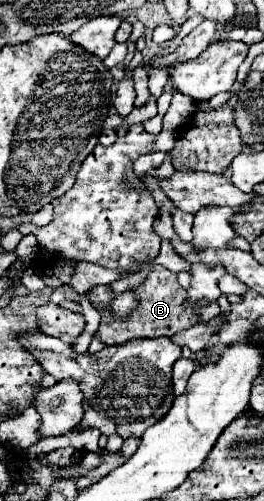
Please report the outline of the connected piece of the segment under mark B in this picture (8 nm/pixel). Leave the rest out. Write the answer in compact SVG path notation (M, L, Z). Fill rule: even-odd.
M155 266L151 270L151 274L147 276L147 280L139 288L135 288L135 294L139 296L139 308L133 312L133 316L129 316L127 320L117 320L115 316L101 320L97 334L99 334L99 340L103 344L111 346L111 344L123 344L131 338L173 336L173 334L193 326L197 322L197 316L183 306L187 292L179 286L177 274L163 268L163 266Z

